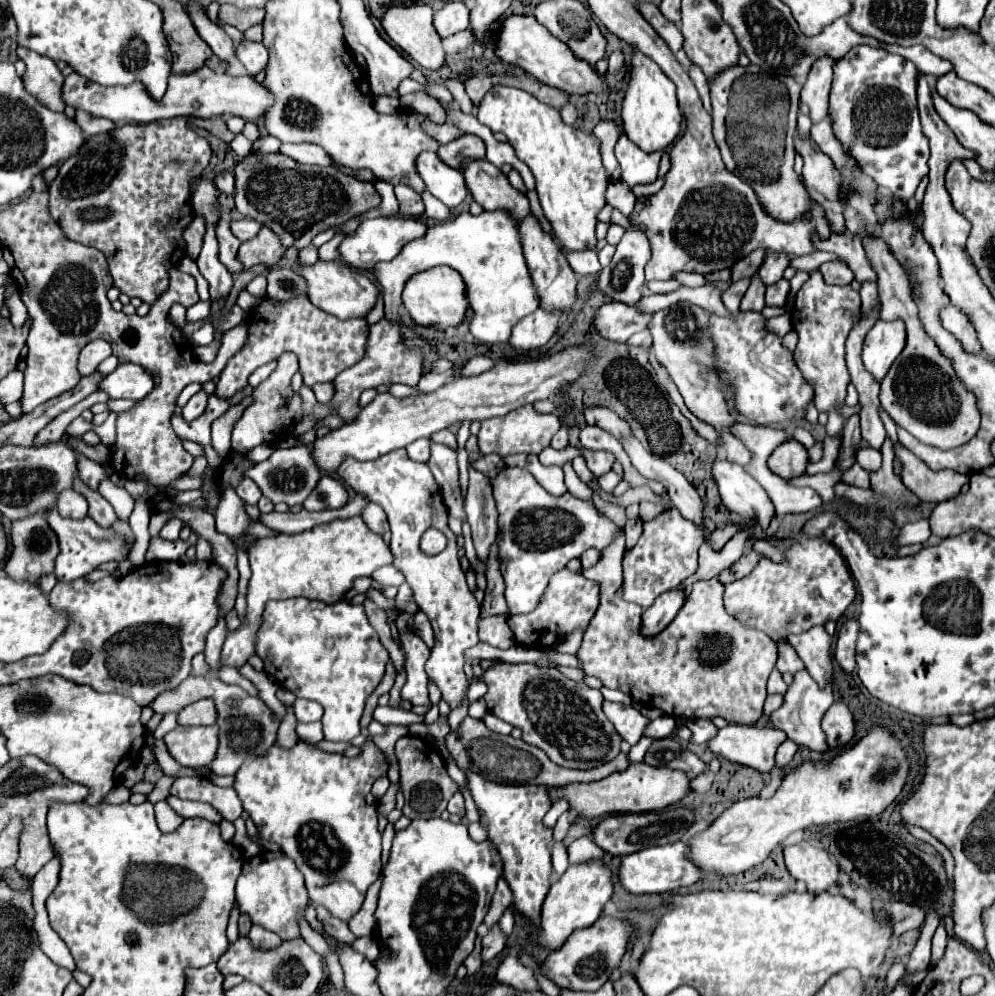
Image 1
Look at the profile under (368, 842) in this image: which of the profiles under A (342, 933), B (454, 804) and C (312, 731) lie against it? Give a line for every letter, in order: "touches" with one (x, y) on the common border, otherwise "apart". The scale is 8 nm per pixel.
A: touches (331, 914)
B: apart
C: touches (307, 741)

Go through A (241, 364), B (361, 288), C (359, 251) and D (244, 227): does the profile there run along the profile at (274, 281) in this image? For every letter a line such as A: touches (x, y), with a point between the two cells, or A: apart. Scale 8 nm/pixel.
A: touches (285, 300)
B: touches (305, 280)
C: apart
D: apart

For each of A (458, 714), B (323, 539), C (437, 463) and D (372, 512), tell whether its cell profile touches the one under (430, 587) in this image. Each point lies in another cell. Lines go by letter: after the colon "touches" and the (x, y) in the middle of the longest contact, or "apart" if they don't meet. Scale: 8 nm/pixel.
A: touches (461, 701)
B: touches (391, 553)
C: touches (439, 488)
D: touches (386, 518)

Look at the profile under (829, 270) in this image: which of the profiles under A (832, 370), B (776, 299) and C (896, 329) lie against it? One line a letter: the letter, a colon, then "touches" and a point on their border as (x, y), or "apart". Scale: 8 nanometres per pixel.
A: touches (830, 284)
B: apart
C: apart

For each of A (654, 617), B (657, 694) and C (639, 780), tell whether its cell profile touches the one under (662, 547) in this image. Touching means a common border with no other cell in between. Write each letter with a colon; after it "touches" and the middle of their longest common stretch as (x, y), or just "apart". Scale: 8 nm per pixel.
A: touches (658, 596)
B: touches (622, 568)
C: apart

